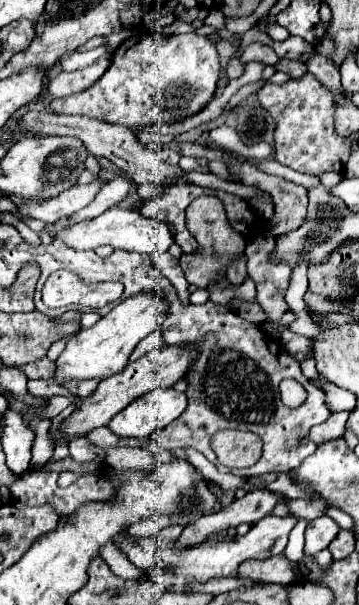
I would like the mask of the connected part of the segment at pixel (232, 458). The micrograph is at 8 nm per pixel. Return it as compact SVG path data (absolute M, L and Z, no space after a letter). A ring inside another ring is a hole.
M222 430L212 438L212 448L220 464L228 468L246 468L262 456L262 440L252 432Z

